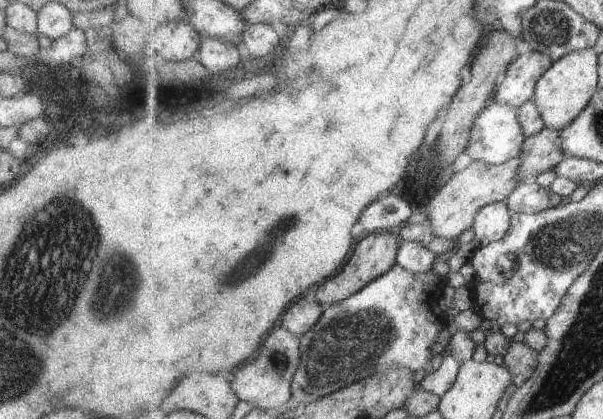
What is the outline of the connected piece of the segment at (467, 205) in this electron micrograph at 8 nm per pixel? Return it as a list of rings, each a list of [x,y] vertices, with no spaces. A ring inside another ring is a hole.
[[[521,156],[513,158],[501,165],[493,165],[492,163],[476,160],[463,171],[453,174],[450,180],[436,192],[430,201],[430,204],[424,208],[424,211],[430,211],[429,214],[427,214],[428,219],[424,224],[427,231],[434,232],[434,234],[439,237],[451,239],[458,238],[462,232],[466,232],[468,228],[473,228],[476,215],[480,212],[480,210],[489,204],[507,199],[515,192],[517,186],[522,183],[521,178],[519,177],[522,161],[523,158]]]

